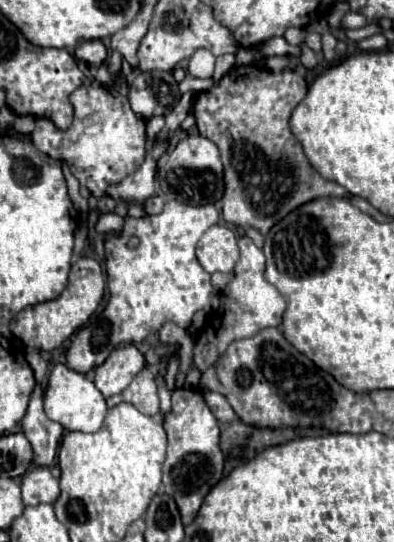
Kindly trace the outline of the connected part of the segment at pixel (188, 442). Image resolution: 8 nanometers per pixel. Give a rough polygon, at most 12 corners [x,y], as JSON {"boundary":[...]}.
{"boundary":[[177,388],[163,420],[165,492],[191,524],[223,478],[219,424]]}

